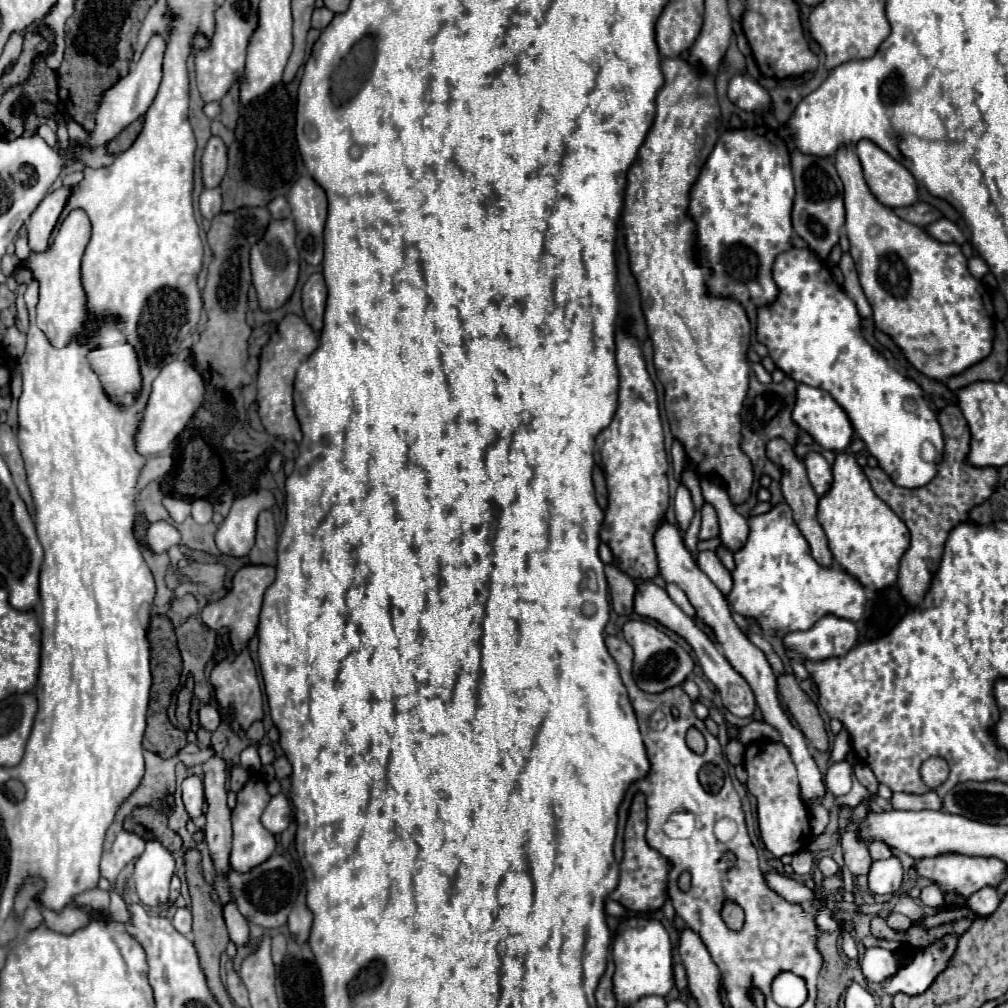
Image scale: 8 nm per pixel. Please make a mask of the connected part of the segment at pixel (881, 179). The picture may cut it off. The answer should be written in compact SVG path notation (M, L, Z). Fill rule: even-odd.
M859 140L855 148L865 172L865 180L871 180L869 188L881 204L897 208L917 202L917 182L903 164L893 160L871 140Z

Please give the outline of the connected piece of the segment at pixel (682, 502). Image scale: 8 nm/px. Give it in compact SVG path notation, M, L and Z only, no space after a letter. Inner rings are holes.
M679 484L677 496L675 496L675 514L679 520L681 530L687 530L695 514L695 507L691 492L685 484Z

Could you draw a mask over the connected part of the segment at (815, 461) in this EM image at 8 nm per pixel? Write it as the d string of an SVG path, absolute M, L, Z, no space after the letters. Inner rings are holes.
M809 452L803 462L805 462L805 468L807 468L807 476L809 476L811 486L815 488L815 492L819 496L823 496L833 482L829 462L819 452Z

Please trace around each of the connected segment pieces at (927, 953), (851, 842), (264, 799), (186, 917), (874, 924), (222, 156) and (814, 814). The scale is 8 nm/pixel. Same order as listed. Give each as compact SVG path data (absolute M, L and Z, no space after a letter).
M945 936L939 942L935 942L931 948L921 950L911 964L905 968L899 968L893 976L889 976L887 984L883 986L883 994L895 996L899 992L917 996L925 992L933 978L945 968L945 962L953 956L955 946L957 946L957 936Z
M849 830L841 836L841 846L843 846L843 860L845 860L845 866L855 874L867 874L871 864L873 864L873 858L867 850L867 842L861 840L857 836L859 830Z
M251 774L247 784L237 792L237 806L233 808L233 846L231 846L231 866L237 872L249 872L249 868L257 868L257 864L269 860L269 856L277 848L277 838L261 824L261 814L269 800L271 796L261 774Z
M179 908L179 910L175 912L173 926L175 926L181 934L189 934L189 932L191 932L191 912L189 912L187 908Z
M875 916L875 918L871 920L871 932L873 932L873 936L879 938L879 940L893 940L893 938L895 938L895 932L885 924L885 920L883 920L881 916Z
M219 136L209 138L201 156L201 168L203 168L205 188L215 188L221 184L227 172L227 146Z
M822 805L816 806L811 810L809 824L813 835L821 834L829 822L829 811Z

